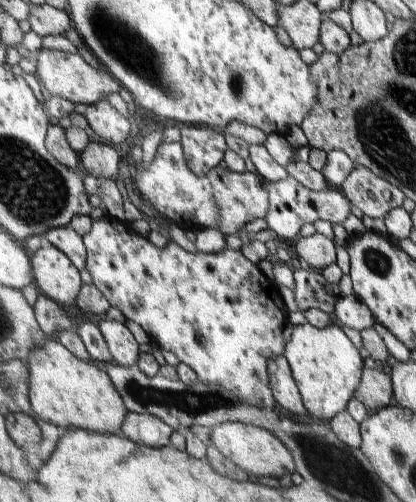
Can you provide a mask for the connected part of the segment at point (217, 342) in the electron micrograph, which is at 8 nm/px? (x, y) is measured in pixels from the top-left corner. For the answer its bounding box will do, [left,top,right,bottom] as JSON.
[84,215,289,409]

